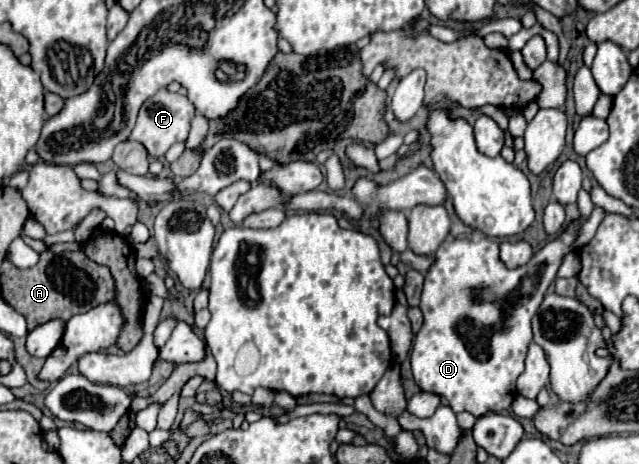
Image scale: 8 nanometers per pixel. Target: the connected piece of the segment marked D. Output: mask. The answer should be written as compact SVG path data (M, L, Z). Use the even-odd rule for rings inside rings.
M572 223L568 231L560 233L556 239L548 239L548 243L530 259L530 263L520 269L504 269L504 265L500 265L496 239L452 239L440 245L440 249L434 253L434 263L424 277L418 305L422 309L424 323L414 337L410 351L414 381L420 385L422 391L444 397L454 413L468 411L476 419L484 417L490 411L496 413L512 405L516 397L514 385L518 375L524 371L524 357L532 341L530 321L536 315L548 285L554 281L562 257L572 251L572 241L578 235L578 225L580 223ZM480 333L486 335L484 343L480 343Z

